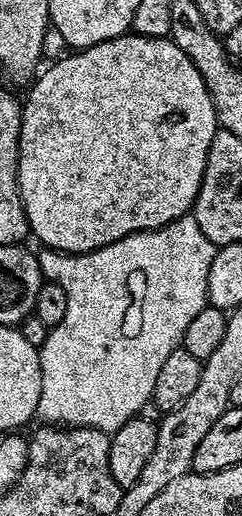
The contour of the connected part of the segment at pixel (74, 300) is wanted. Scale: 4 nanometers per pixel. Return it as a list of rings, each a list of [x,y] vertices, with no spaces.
[[[192,215],[176,219],[159,229],[133,233],[116,243],[108,243],[108,247],[100,247],[87,253],[61,253],[59,249],[43,248],[38,253],[43,278],[64,287],[64,291],[68,295],[68,311],[64,315],[64,319],[60,319],[60,323],[56,323],[51,328],[48,339],[38,350],[42,378],[40,379],[40,403],[37,416],[43,417],[41,420],[46,423],[57,423],[62,427],[83,425],[111,435],[120,427],[124,427],[124,423],[139,416],[144,403],[148,403],[153,398],[160,367],[164,367],[168,355],[172,355],[172,351],[181,346],[184,331],[188,331],[188,323],[192,323],[192,319],[196,319],[196,315],[200,315],[200,311],[208,304],[208,270],[212,267],[215,248],[216,246],[208,239],[208,235],[204,235],[204,231],[200,231],[200,223],[196,223],[196,219]]]

